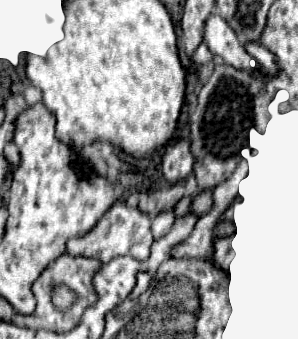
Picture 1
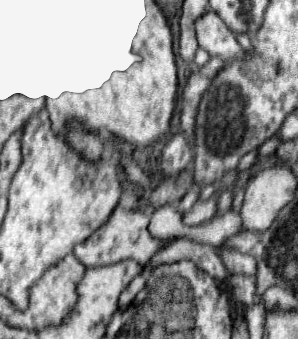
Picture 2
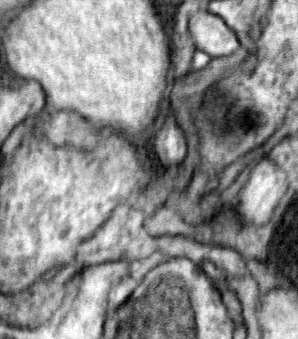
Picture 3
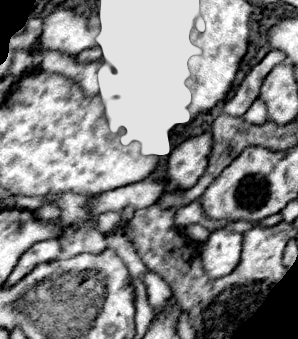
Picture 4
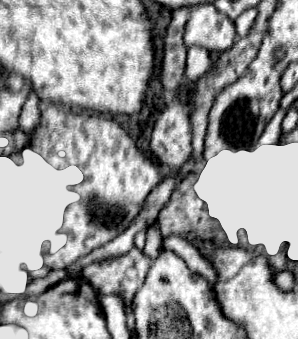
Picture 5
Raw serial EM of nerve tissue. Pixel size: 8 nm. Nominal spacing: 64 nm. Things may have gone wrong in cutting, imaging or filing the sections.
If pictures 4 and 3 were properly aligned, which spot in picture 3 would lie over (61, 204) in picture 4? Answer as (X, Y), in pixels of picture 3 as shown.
(100, 245)

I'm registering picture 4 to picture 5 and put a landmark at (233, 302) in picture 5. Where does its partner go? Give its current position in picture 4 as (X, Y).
(145, 330)

